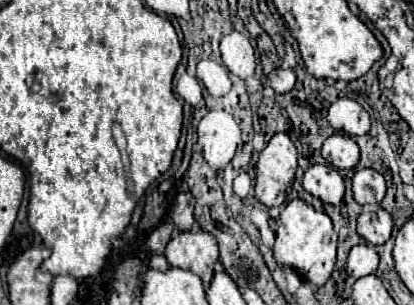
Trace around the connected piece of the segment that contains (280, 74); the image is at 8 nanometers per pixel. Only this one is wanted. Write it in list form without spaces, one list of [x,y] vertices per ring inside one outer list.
[[[276,68],[268,74],[268,86],[276,92],[276,94],[286,94],[294,88],[296,84],[296,74],[294,70],[284,70],[284,68]]]

